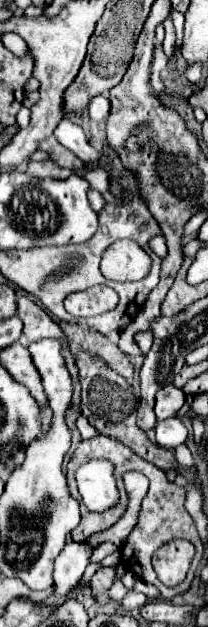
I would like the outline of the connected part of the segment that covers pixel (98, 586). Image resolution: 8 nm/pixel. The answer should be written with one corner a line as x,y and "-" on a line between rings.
111,566
111,568
99,568
91,582
89,582
89,588
93,594
99,594
99,592
107,592
111,588
111,584
115,582
115,576
117,576
117,568

